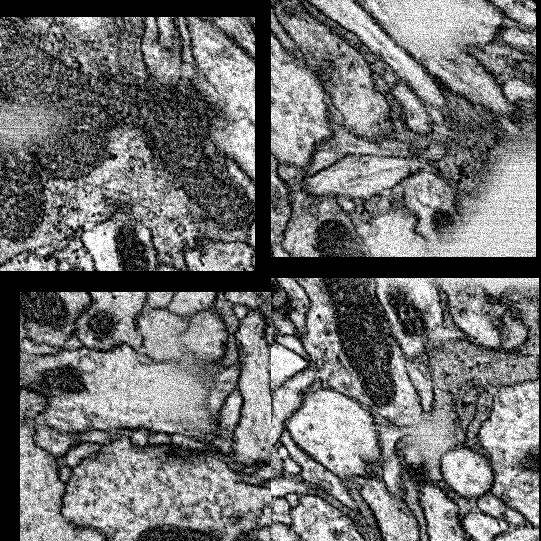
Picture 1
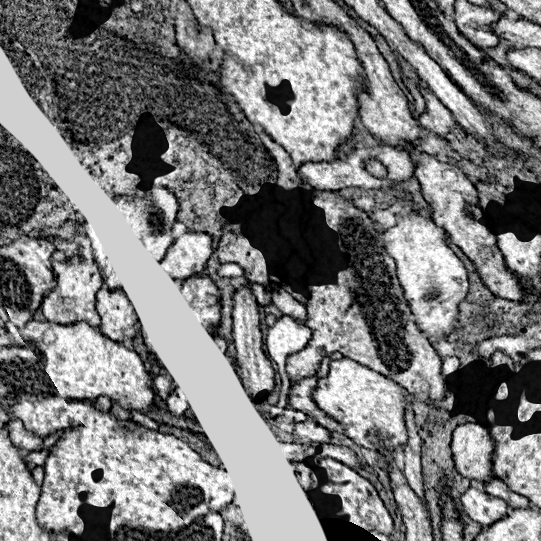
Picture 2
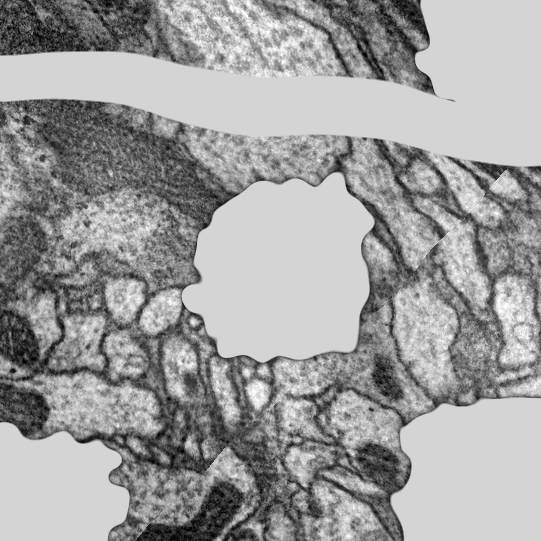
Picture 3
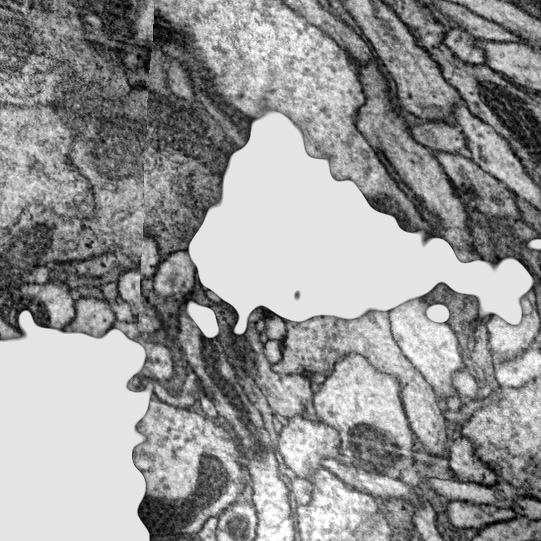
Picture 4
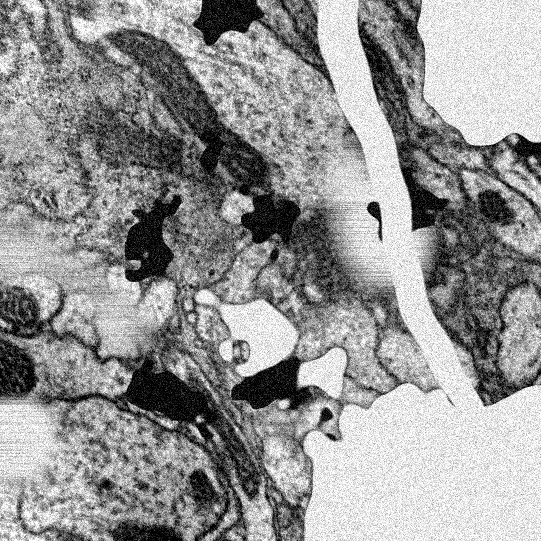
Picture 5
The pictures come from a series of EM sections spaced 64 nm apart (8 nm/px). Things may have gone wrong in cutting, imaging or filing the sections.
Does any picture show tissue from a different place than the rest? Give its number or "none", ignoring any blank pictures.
none

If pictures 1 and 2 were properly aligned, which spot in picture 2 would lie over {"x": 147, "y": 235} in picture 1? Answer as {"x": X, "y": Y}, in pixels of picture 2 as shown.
{"x": 173, "y": 195}

